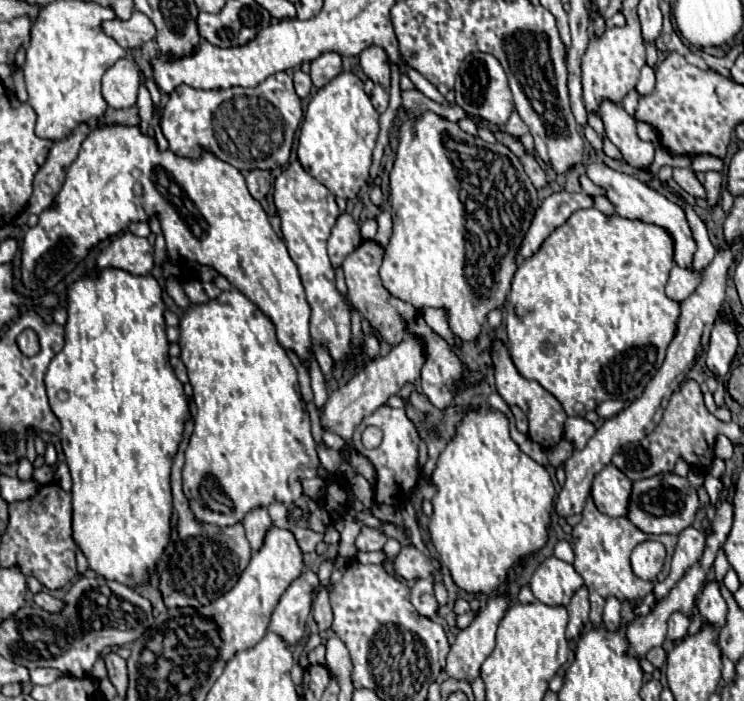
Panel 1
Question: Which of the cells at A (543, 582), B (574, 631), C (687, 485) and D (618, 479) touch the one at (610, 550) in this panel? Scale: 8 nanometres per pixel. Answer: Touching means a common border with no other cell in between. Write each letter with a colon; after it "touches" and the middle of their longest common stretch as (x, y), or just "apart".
A: touches (578, 573)
B: touches (589, 602)
C: touches (647, 533)
D: touches (602, 511)

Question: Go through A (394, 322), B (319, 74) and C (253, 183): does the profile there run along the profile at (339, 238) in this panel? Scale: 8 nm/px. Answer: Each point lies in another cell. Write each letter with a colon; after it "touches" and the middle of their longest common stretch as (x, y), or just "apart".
A: touches (349, 252)
B: apart
C: apart

